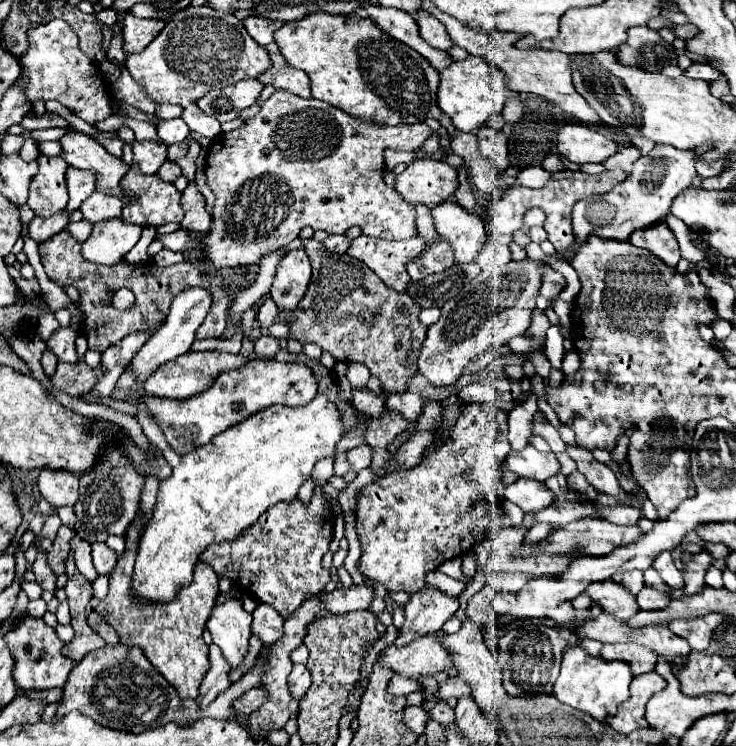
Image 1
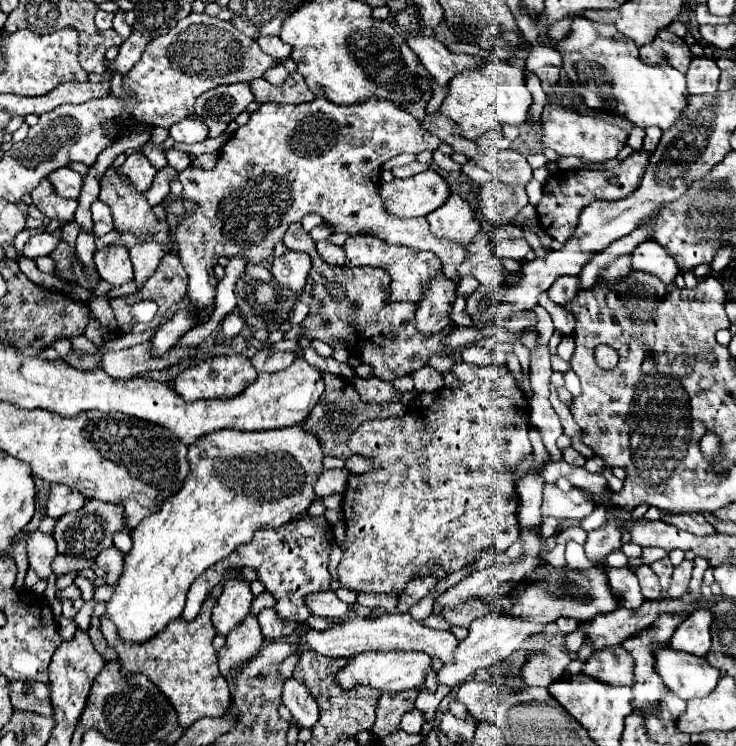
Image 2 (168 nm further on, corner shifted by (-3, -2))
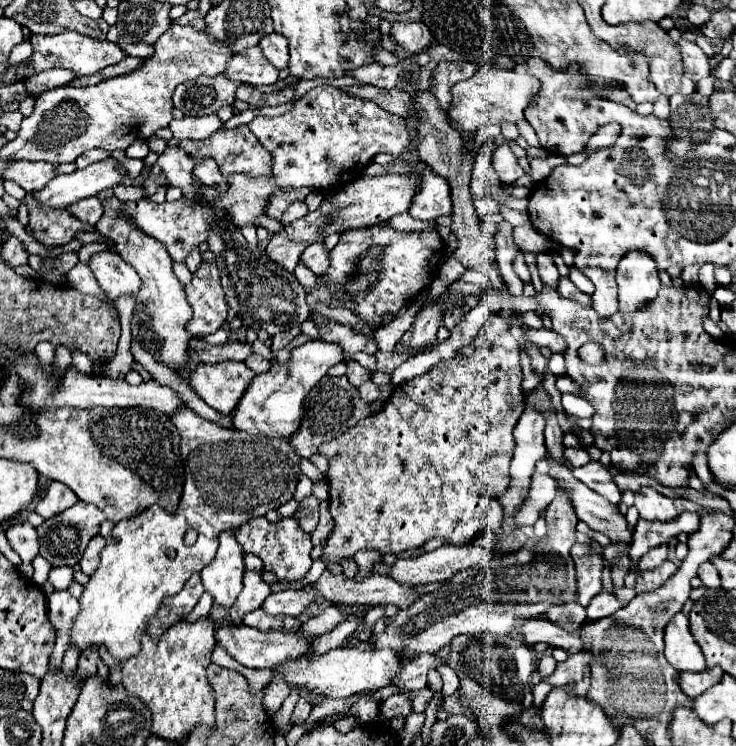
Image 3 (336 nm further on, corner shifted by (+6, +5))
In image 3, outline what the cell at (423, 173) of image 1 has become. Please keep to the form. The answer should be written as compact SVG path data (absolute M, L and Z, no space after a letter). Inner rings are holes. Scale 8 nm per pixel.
M386 174L386 176L360 176L348 186L340 188L338 194L326 194L320 208L314 212L308 212L304 218L292 222L288 228L284 228L282 234L274 234L264 252L266 256L280 264L284 270L294 272L296 262L300 260L300 254L308 242L323 241L330 232L344 232L352 228L368 228L380 222L386 222L388 218L402 214L410 208L416 192L418 192L420 178L416 174Z

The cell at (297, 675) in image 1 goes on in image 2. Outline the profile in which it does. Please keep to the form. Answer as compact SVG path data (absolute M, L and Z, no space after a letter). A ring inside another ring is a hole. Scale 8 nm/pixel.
M289 679L283 685L283 703L291 709L293 719L301 725L301 727L313 727L319 719L319 709L315 699L309 695L309 691L305 689L303 683Z

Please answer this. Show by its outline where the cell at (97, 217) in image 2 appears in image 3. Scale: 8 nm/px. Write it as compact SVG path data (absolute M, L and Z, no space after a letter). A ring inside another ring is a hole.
M96 196L92 198L84 198L72 206L68 206L68 210L82 222L90 224L90 226L96 226L96 222L102 218L102 206L100 206L100 200Z

